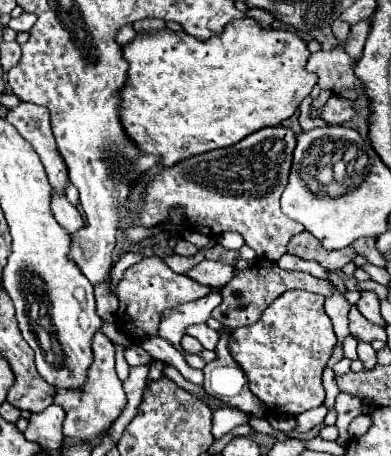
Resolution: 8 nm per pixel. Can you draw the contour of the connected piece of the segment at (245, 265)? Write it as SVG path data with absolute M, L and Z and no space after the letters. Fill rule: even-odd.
M239 259L235 263L235 275L233 279L221 289L223 301L213 309L213 317L225 325L225 329L233 331L243 325L253 325L259 321L263 311L285 291L289 289L303 289L319 295L329 295L333 293L333 285L323 279L315 279L309 273L301 271L285 271L279 269L277 263L269 263L269 259L253 259L253 261L243 261Z

